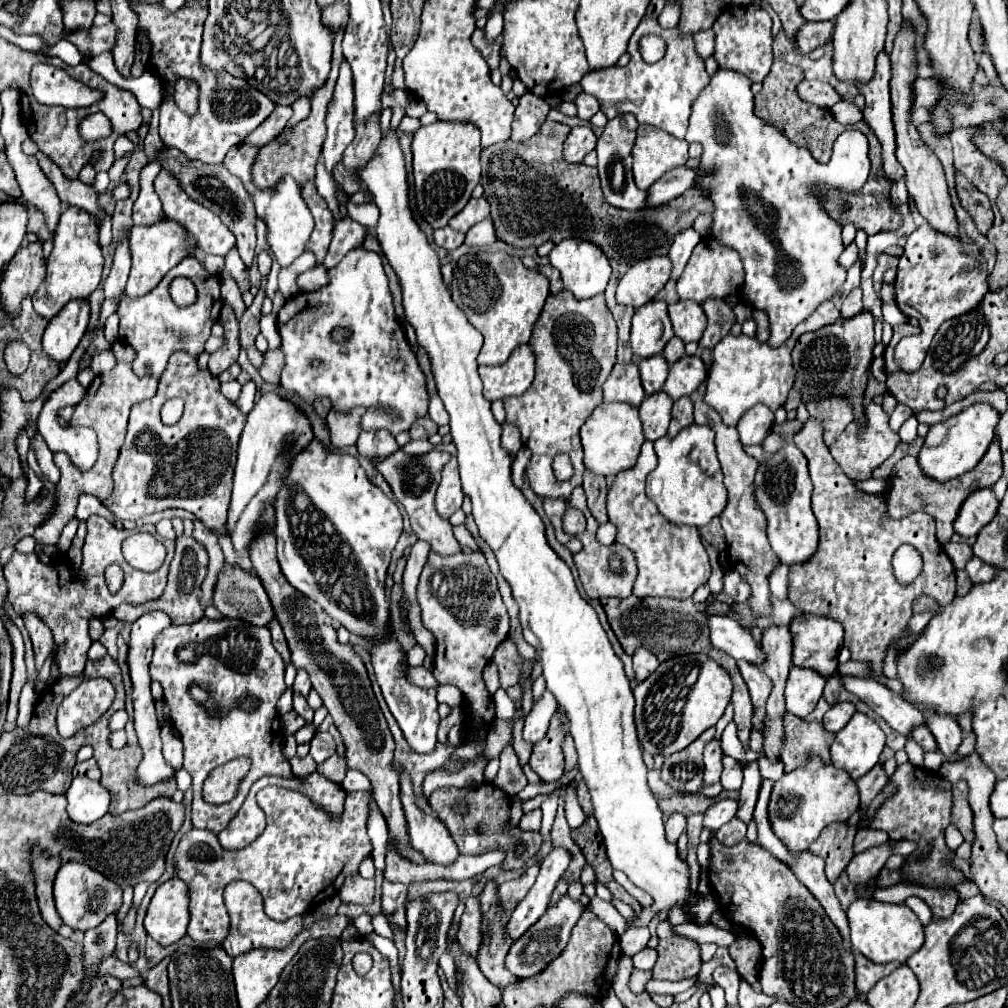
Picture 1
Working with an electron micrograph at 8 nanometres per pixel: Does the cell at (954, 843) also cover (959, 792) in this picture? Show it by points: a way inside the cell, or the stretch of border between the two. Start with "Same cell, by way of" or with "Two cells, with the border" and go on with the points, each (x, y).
Two cells, with the border (952, 823), (954, 823), (954, 825), (958, 828), (958, 831), (961, 832), (964, 841)

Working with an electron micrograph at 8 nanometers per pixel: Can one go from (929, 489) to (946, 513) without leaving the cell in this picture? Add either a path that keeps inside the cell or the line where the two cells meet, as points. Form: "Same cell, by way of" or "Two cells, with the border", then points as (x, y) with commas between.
Same cell, by way of (938, 500)

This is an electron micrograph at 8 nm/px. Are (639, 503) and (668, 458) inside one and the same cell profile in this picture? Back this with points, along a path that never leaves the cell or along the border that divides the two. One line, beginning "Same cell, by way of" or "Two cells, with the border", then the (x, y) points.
Two cells, with the border (654, 443), (658, 466), (647, 476), (647, 496), (657, 505), (662, 517), (669, 519), (670, 523), (696, 526), (698, 529)

